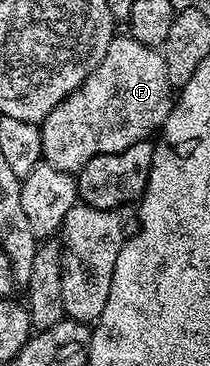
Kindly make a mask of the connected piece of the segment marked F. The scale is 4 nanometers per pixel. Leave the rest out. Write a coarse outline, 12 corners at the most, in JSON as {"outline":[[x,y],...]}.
{"outline":[[128,33],[39,124],[79,172],[146,142],[174,102],[164,54]]}

